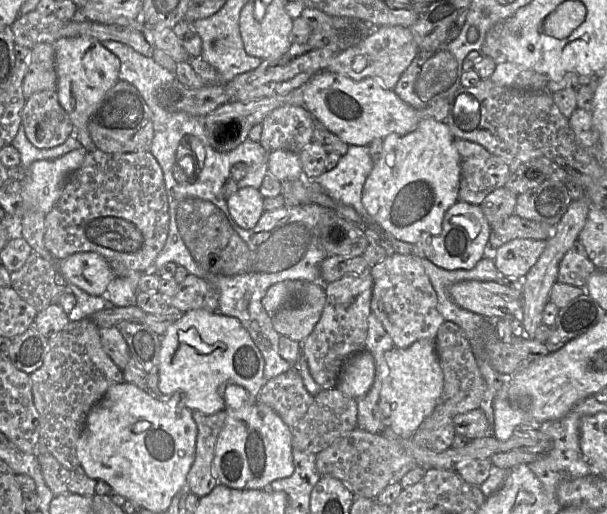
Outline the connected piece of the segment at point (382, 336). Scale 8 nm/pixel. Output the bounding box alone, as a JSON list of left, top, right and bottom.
[365,312,394,381]

